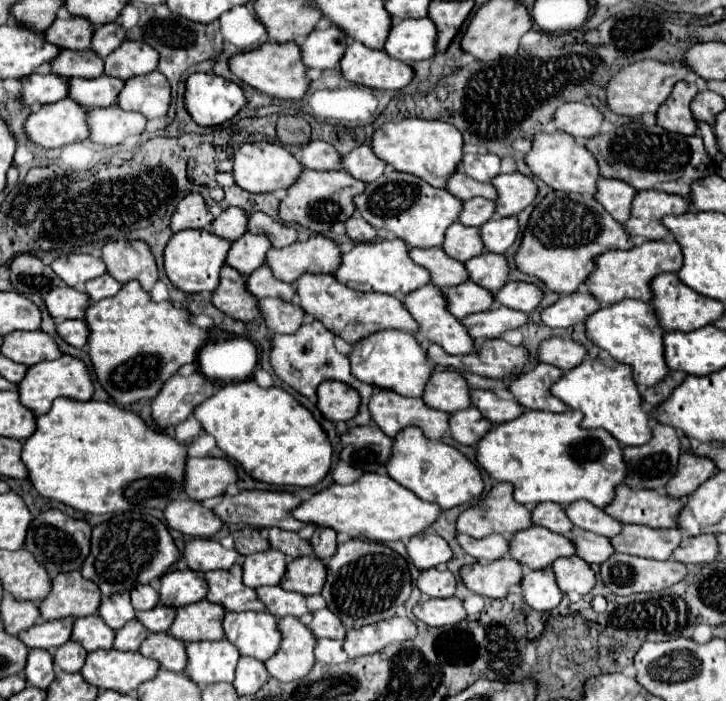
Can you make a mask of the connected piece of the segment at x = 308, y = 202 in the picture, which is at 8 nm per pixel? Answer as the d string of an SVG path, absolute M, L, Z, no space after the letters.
M303 170L299 180L287 190L287 196L279 204L279 214L285 222L297 222L315 234L329 232L335 222L345 222L355 212L355 194L363 192L365 184L355 180L343 170L335 172L309 172Z

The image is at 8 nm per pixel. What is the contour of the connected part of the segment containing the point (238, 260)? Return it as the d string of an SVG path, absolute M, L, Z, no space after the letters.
M247 232L231 244L231 250L227 254L227 264L231 264L243 276L249 276L251 272L255 272L265 264L269 250L271 250L271 240L267 240L267 236Z

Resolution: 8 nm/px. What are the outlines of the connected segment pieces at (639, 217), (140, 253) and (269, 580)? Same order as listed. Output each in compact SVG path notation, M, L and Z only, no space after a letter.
M639 192L633 200L631 218L625 222L627 232L631 236L645 236L647 240L671 240L671 232L663 228L663 216L669 214L685 214L689 210L691 202L683 196L667 196L667 192Z
M115 240L103 246L101 254L103 262L107 264L107 272L127 284L129 280L139 280L143 290L151 290L159 280L157 260L143 240Z
M279 550L251 554L243 562L243 584L249 588L279 584L287 572L287 556Z

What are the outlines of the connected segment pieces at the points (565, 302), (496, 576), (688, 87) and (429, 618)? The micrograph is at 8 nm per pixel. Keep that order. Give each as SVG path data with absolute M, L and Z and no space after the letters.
M577 290L573 294L561 296L553 306L545 308L541 318L551 328L569 328L577 322L585 322L587 316L595 314L599 308L601 304L587 290Z
M501 558L495 562L475 562L461 568L465 586L487 598L503 598L509 588L523 580L523 566L513 558Z
M677 82L671 96L657 112L657 124L667 128L667 132L693 136L697 132L697 122L691 112L691 100L697 96L697 92L695 82Z
M429 598L413 608L413 614L427 626L457 624L467 618L463 602L459 598Z

